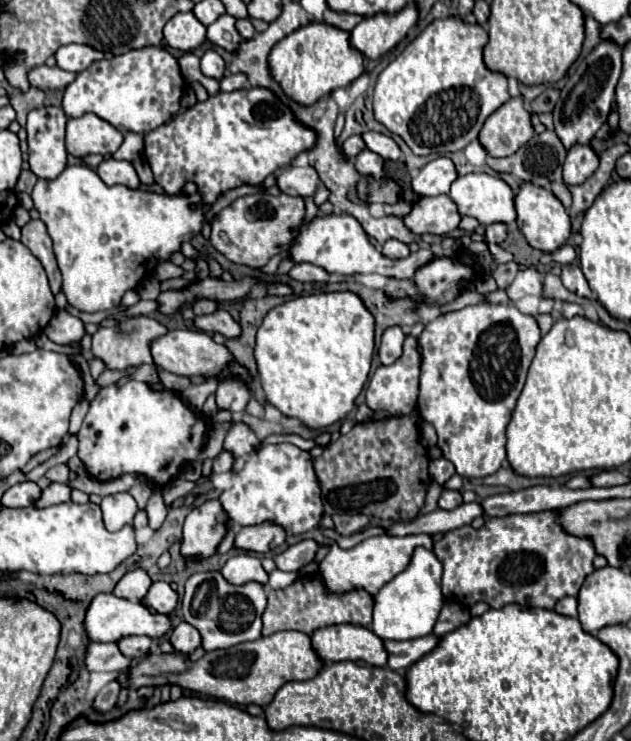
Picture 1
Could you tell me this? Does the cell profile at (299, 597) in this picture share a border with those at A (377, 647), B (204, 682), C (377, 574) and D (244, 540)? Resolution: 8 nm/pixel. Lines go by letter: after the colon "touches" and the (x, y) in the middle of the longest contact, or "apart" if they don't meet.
A: touches (340, 623)
B: touches (287, 630)
C: touches (345, 592)
D: apart

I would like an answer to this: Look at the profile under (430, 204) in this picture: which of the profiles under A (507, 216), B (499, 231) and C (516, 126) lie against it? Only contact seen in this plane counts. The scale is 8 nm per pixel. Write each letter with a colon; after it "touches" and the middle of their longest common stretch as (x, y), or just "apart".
A: touches (455, 203)
B: apart
C: apart

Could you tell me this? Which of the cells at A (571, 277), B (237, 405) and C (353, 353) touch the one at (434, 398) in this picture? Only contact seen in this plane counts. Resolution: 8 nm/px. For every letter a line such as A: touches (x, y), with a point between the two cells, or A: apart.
A: apart
B: apart
C: apart

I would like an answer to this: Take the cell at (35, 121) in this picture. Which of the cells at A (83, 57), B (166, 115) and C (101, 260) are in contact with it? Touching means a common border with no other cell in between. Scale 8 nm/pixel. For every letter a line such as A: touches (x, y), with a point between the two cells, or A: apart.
A: apart
B: touches (64, 111)
C: touches (53, 178)

